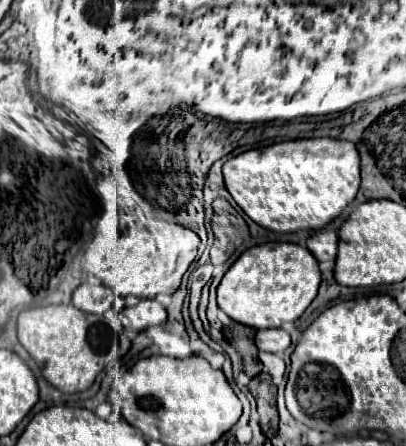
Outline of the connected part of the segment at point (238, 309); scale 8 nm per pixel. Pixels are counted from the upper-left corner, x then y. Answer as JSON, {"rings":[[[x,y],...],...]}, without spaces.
{"rings":[[[268,242],[248,249],[228,269],[218,285],[218,307],[234,321],[255,330],[282,328],[292,332],[295,322],[312,303],[320,287],[316,257],[304,247],[290,242]]]}

